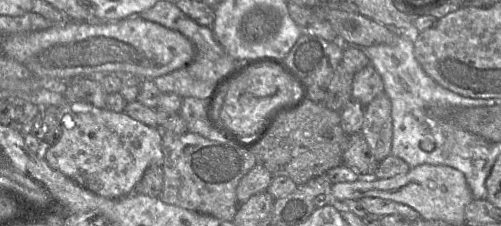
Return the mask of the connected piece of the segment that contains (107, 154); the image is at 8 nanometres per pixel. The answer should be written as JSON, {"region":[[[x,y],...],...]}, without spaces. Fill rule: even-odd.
{"region":[[[77,101],[59,108],[61,137],[46,150],[45,160],[80,186],[93,193],[121,198],[133,193],[150,165],[163,165],[162,131],[145,125],[125,112],[97,108]]]}

